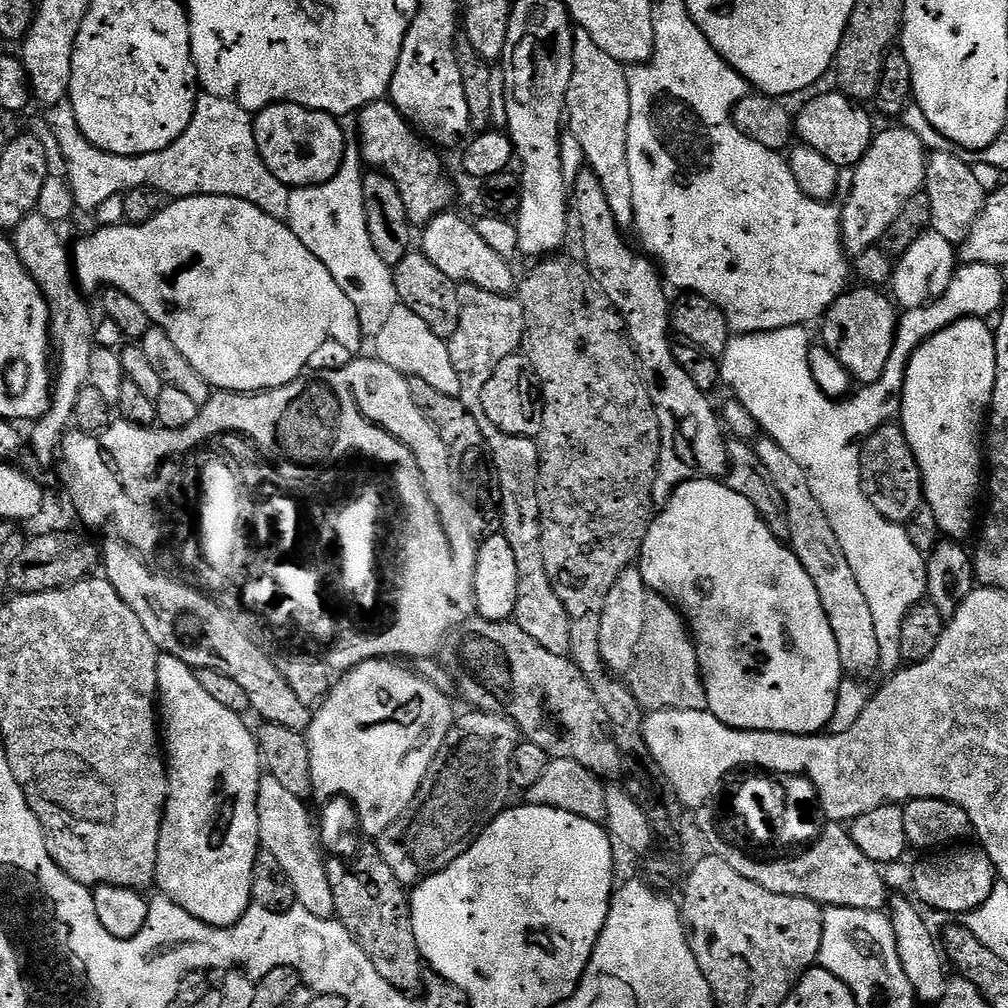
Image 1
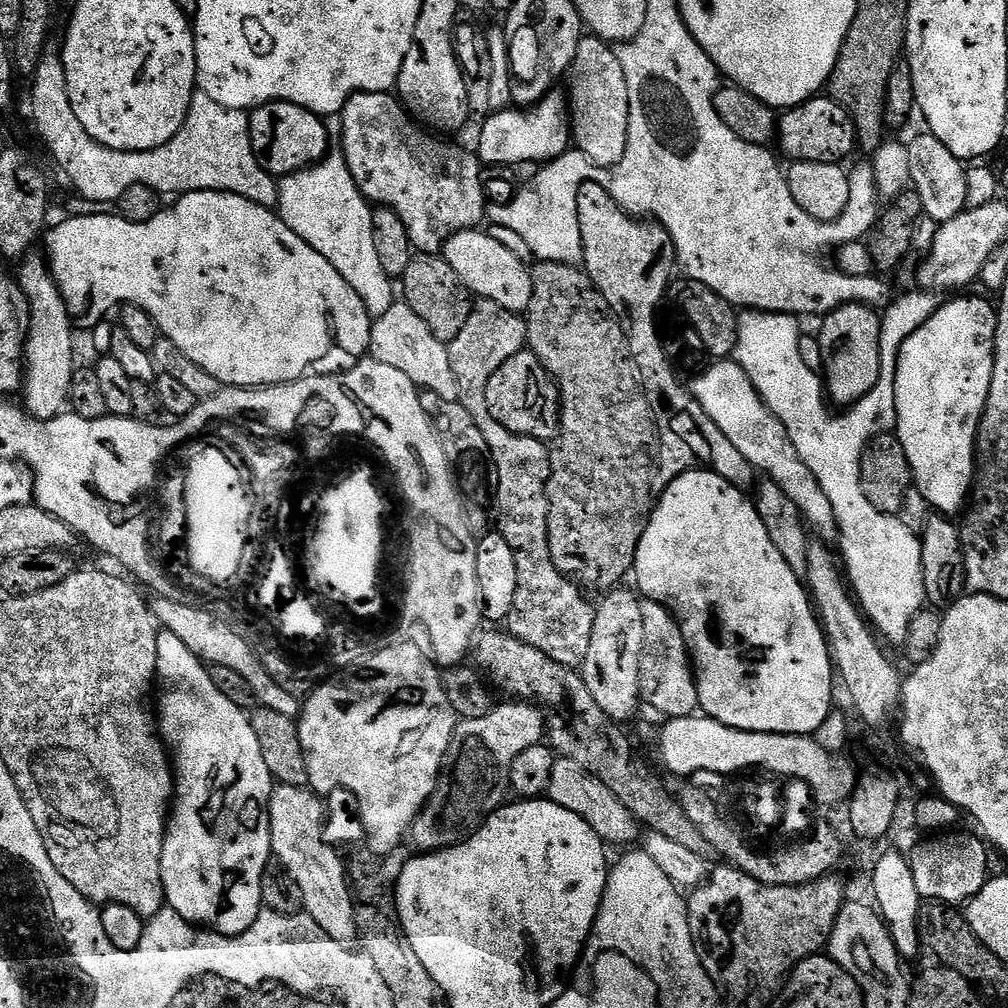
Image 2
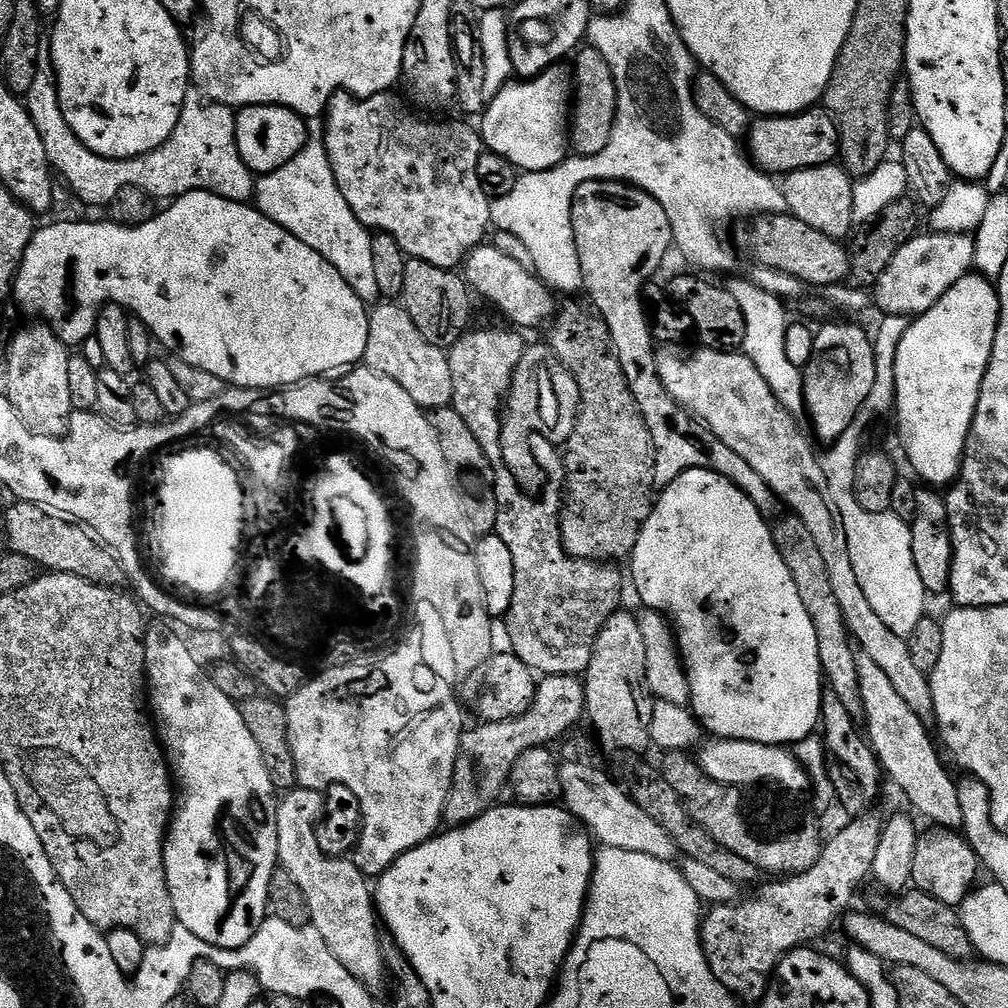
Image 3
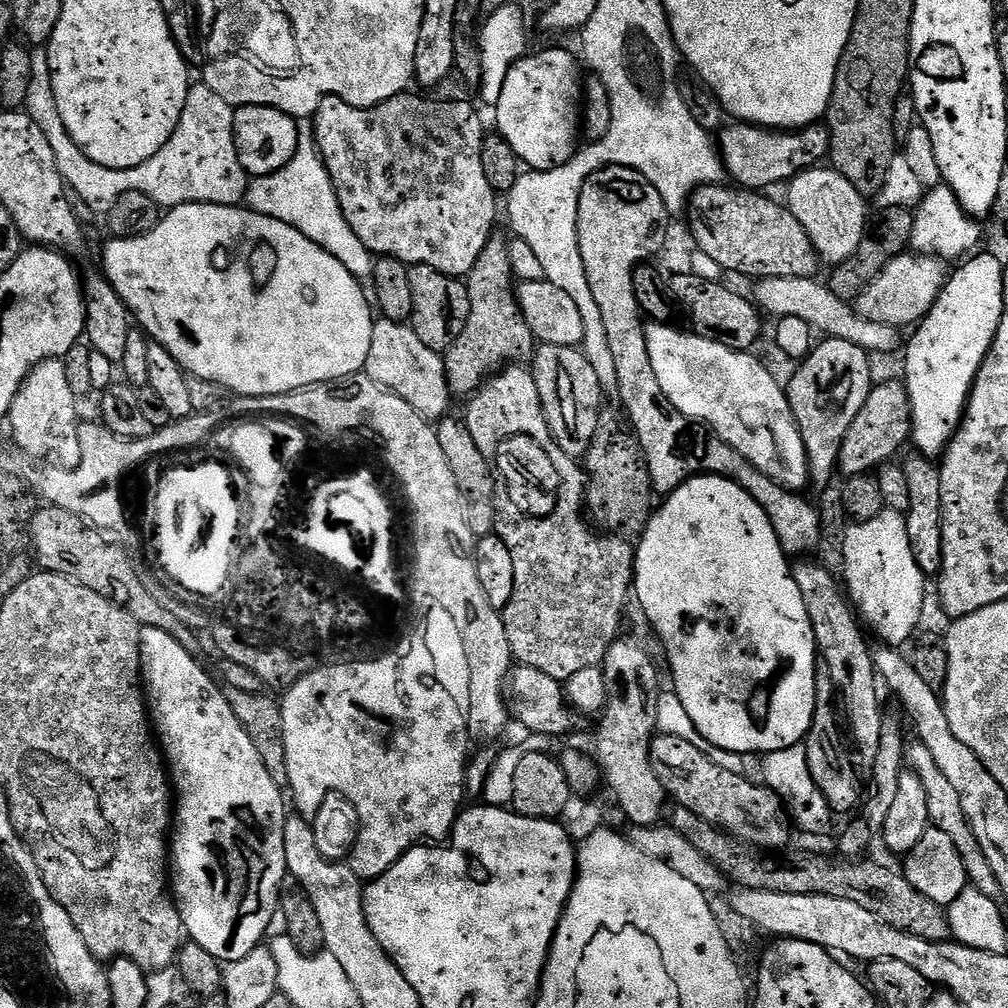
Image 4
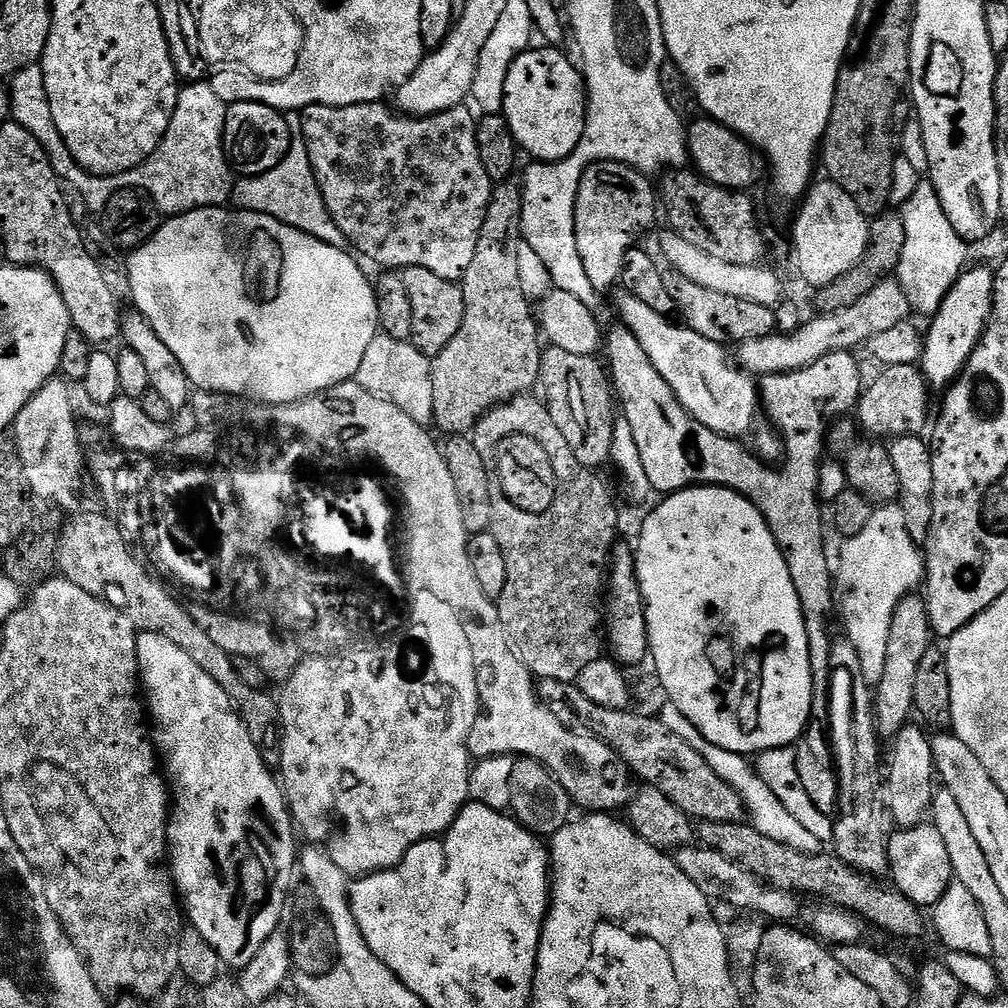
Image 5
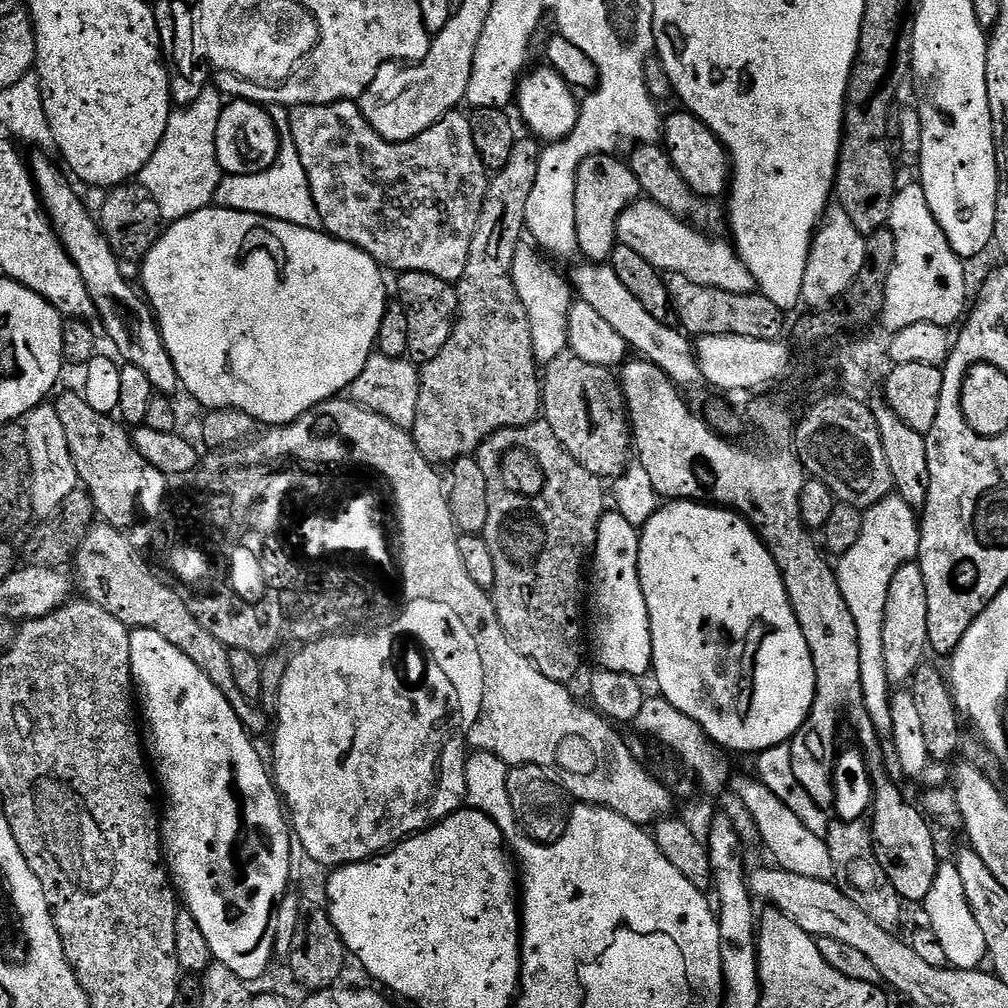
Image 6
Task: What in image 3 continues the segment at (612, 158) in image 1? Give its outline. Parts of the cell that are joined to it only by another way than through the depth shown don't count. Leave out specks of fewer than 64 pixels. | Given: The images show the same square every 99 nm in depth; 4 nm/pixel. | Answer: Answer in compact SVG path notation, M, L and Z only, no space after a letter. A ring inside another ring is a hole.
M584 46L575 53L574 61L574 103L570 117L570 148L577 156L602 154L610 142L616 122L619 90L610 62L596 48Z

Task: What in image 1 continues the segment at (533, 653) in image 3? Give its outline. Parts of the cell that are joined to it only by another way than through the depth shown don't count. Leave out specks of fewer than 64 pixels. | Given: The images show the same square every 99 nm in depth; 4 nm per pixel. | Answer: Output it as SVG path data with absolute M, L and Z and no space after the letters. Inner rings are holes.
M460 284L457 287L458 306L458 330L454 330L452 337L446 341L450 350L450 362L454 362L454 371L458 374L458 386L460 387L460 401L474 414L474 422L478 422L478 430L482 430L482 438L486 438L488 452L492 456L492 464L496 467L496 480L500 484L500 514L498 523L501 524L502 534L506 542L510 542L510 547L514 550L514 563L518 565L518 602L516 603L516 615L514 623L538 646L546 646L559 656L565 655L570 646L570 634L568 633L568 615L558 598L554 594L554 586L546 574L546 566L542 562L542 550L540 549L540 518L538 509L534 503L536 495L536 469L538 467L538 448L531 439L524 439L521 436L508 436L502 430L498 430L493 422L486 416L486 411L482 410L482 390L486 390L486 382L490 382L490 374L498 370L498 365L506 362L506 358L517 355L521 351L524 342L524 311L519 299L502 292L491 292L484 290L473 284Z

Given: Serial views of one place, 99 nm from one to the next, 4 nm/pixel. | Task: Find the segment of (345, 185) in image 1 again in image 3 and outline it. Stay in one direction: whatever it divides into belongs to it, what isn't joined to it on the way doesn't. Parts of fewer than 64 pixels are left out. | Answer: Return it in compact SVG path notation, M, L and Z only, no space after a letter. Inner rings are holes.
M308 120L308 141L293 160L257 179L254 206L263 216L282 226L294 238L306 242L310 250L322 254L346 278L346 282L365 302L381 299L378 281L374 278L373 233L356 217L356 211L342 194L324 145L324 121Z

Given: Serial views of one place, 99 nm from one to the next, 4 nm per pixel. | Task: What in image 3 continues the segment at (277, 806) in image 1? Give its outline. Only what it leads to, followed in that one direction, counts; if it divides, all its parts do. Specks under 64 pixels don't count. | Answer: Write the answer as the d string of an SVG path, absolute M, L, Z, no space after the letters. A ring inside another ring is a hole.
M295 787L288 796L279 801L278 814L278 861L279 867L285 868L302 886L306 894L311 927L322 934L330 954L358 978L369 990L376 990L380 983L385 983L384 952L382 939L376 933L378 913L374 903L374 892L370 887L369 877L358 870L351 859L327 856L318 846L316 827L324 814L325 793L314 788Z

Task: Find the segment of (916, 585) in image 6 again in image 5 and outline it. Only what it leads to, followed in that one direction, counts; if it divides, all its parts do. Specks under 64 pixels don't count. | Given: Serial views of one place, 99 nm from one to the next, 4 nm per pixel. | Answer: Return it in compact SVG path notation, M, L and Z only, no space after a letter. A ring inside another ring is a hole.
M913 594L902 598L890 624L890 642L886 646L886 670L874 688L876 726L884 738L895 738L914 716L914 682L918 678L918 662L926 650L933 647L934 633L928 617L928 601L923 595Z

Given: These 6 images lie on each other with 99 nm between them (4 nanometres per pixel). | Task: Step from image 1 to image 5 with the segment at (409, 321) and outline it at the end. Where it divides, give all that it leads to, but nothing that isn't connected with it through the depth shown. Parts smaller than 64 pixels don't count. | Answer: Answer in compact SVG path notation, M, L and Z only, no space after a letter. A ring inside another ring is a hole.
M378 334L374 342L370 342L366 358L362 358L362 366L358 366L354 379L362 386L362 390L398 406L398 410L402 410L406 418L414 418L414 422L425 426L433 423L432 362L426 354L422 354L422 350L415 348L409 341Z

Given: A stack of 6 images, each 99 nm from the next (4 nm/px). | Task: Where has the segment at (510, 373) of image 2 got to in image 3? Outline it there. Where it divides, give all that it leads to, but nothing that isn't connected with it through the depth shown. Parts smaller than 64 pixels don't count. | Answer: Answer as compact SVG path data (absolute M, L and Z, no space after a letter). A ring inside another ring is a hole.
M544 342L533 348L532 345L525 347L522 362L512 379L512 390L506 397L500 428L503 461L522 491L536 496L544 486L543 480L540 480L544 471L533 452L533 436L539 434L552 444L563 445L570 438L579 414L580 387L560 358Z

